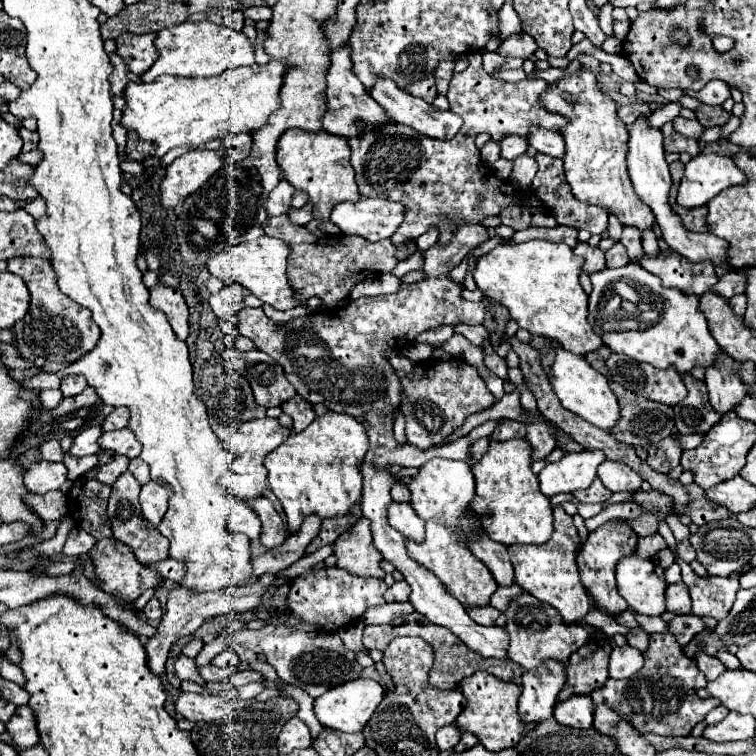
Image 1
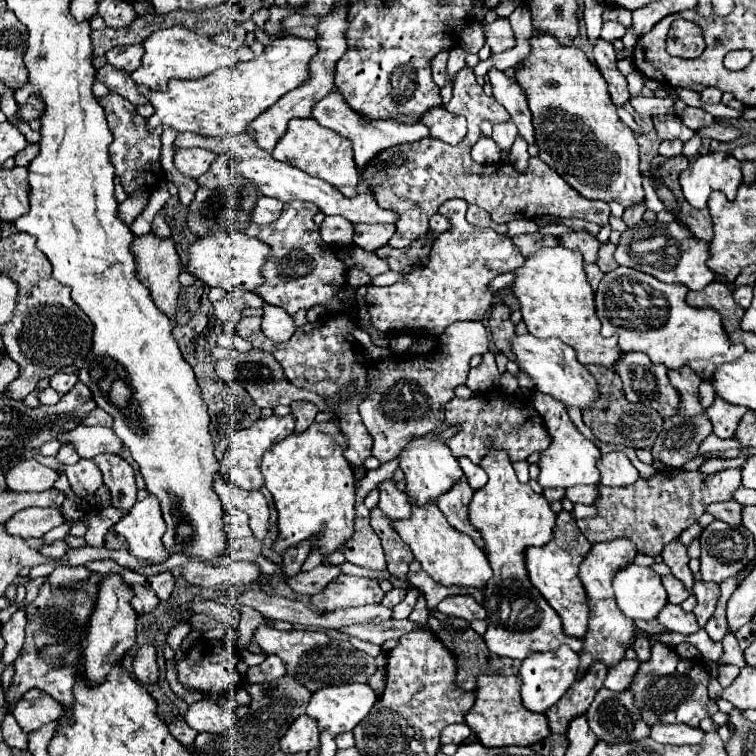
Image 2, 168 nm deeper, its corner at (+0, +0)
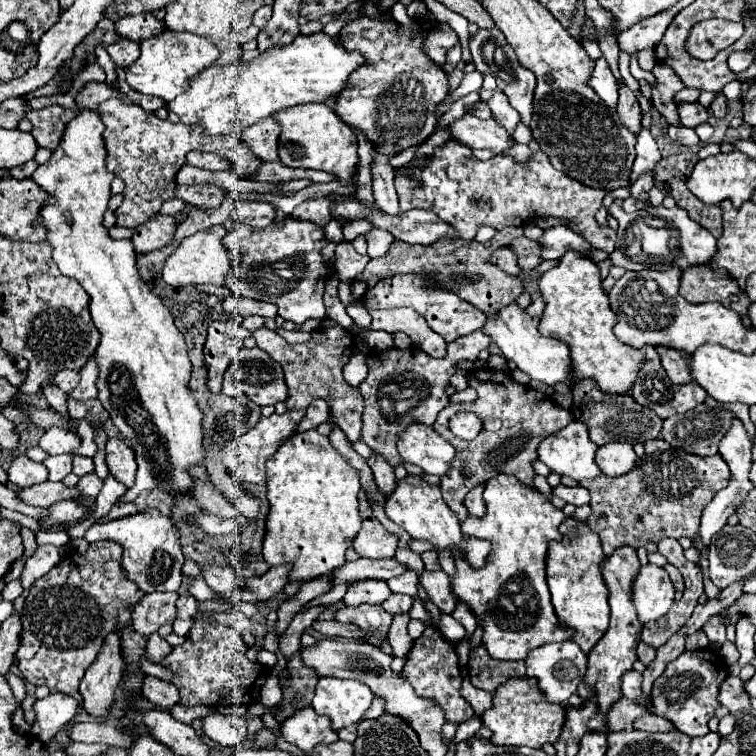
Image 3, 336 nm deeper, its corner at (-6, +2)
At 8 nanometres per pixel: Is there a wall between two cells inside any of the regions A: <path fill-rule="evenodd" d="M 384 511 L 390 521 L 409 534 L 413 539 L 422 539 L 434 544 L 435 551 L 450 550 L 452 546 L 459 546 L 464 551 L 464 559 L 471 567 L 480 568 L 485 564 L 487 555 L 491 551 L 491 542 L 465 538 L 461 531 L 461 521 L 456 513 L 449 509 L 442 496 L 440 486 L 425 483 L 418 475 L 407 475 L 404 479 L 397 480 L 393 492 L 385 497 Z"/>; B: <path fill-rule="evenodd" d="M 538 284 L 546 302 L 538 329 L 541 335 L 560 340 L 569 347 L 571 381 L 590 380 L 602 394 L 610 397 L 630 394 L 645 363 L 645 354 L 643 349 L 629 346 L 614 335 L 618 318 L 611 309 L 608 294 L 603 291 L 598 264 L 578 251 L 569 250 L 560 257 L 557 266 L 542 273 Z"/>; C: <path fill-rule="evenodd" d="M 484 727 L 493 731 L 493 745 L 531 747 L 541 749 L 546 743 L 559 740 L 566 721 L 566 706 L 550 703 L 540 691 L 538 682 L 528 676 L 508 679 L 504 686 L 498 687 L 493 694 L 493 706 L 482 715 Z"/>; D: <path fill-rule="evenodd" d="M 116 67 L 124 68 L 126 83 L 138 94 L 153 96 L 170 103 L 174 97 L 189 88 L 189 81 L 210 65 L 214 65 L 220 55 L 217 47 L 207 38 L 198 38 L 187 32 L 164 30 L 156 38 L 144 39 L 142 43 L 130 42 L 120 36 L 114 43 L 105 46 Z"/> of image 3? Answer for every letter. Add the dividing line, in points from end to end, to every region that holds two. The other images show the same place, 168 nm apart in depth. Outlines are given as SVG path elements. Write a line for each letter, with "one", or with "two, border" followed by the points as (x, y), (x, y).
A: one
B: one
C: one
D: two, border (140, 43), (137, 58), (124, 68)

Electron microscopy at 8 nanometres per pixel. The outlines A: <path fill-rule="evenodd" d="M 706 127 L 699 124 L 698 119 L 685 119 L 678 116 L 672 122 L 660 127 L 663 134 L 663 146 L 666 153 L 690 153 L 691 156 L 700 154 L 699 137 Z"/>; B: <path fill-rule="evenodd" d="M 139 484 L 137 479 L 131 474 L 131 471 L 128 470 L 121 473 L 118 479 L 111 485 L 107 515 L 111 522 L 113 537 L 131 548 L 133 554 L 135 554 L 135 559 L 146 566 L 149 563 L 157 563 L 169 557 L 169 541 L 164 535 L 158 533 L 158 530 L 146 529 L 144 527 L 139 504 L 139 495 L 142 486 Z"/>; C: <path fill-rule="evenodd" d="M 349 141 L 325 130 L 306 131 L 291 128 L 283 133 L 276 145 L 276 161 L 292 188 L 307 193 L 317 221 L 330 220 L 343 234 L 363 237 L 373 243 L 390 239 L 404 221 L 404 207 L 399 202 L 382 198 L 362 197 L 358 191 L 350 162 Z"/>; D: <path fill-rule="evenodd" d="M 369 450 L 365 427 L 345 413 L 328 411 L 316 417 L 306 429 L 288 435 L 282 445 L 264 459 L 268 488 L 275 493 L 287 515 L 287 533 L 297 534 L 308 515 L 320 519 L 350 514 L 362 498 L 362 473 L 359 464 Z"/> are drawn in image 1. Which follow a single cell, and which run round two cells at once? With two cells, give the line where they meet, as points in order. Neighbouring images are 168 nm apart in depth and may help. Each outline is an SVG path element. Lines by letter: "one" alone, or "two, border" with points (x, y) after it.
A: two, border (672, 122), (671, 124), (677, 132), (698, 141)
B: one
C: two, border (361, 198), (354, 202), (339, 202), (331, 210), (330, 219)
D: one

